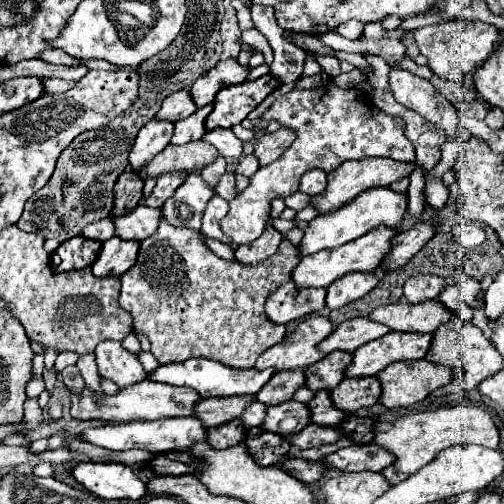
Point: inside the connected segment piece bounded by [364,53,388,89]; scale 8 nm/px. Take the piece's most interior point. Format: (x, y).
(380, 79)

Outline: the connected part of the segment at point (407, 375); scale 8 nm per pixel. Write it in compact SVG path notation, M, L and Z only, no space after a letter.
M420 359L392 363L376 377L382 383L380 403L392 409L424 401L432 391L448 385L448 381L454 377L454 371L446 365Z

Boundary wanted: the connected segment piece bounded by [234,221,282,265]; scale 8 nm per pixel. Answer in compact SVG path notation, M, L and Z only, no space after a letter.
M268 221L264 233L256 241L252 241L248 245L240 245L234 253L236 253L236 259L240 263L244 263L244 265L256 265L256 263L268 259L270 255L274 255L276 249L278 249L278 245L280 245L280 241L282 241L282 235L276 229L272 229L272 225Z

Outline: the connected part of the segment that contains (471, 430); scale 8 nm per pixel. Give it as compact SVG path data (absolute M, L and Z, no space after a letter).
M456 405L448 409L434 409L434 411L422 411L422 413L410 413L406 417L400 417L394 421L392 429L384 433L376 433L374 443L388 449L396 455L396 469L402 473L416 473L428 461L432 461L440 451L454 447L454 445L482 445L488 449L498 449L500 445L500 433L490 417L490 413L482 407L468 407L468 405Z

